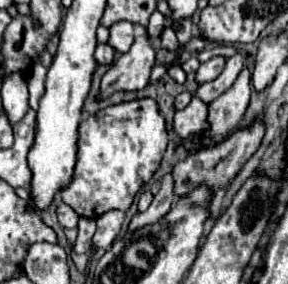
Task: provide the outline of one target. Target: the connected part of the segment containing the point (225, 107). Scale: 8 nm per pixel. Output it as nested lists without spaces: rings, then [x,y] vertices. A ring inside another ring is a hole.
[[[244,67],[236,83],[210,103],[210,115],[208,115],[210,129],[202,133],[206,135],[206,145],[222,141],[226,133],[240,123],[248,107],[248,101],[250,101],[250,69]]]

